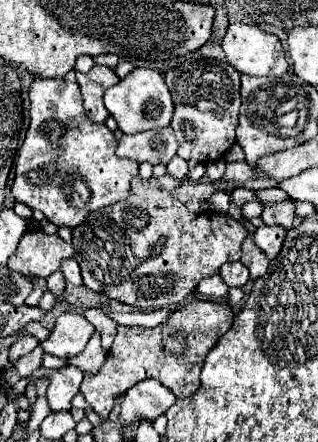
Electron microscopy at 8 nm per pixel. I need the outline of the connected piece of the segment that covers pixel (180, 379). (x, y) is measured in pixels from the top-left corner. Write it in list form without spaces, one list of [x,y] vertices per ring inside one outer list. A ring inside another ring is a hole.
[[[191,301],[189,305],[175,311],[165,323],[161,323],[153,329],[119,325],[115,341],[113,341],[99,373],[97,375],[85,373],[85,377],[83,377],[81,393],[83,393],[85,401],[99,413],[101,419],[107,419],[115,407],[115,399],[119,395],[127,393],[127,389],[131,389],[131,385],[135,385],[143,379],[161,381],[165,387],[169,387],[173,391],[173,395],[177,399],[191,397],[201,385],[199,373],[201,373],[207,353],[215,347],[219,337],[229,331],[233,317],[235,315],[227,303]],[[169,335],[181,335],[185,339],[185,353],[181,353],[179,357],[173,357],[171,353],[167,353],[163,349],[163,341]]]

